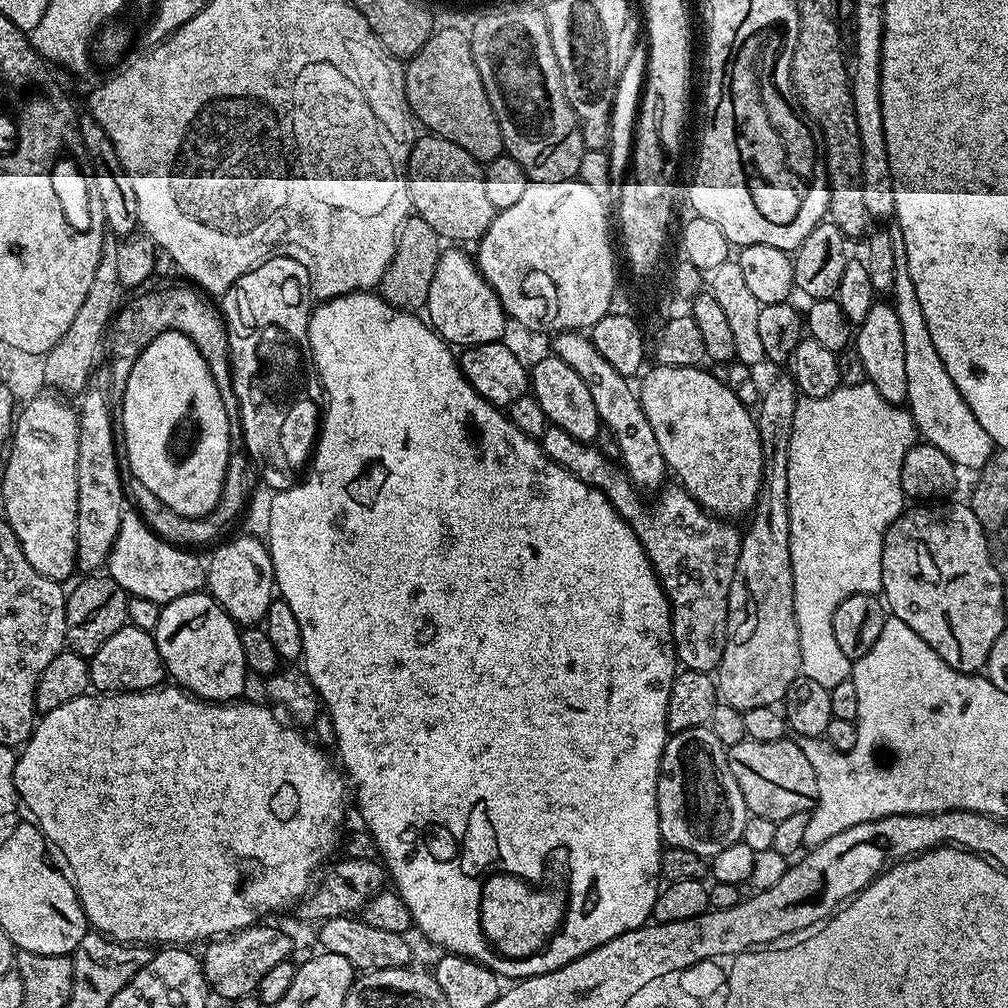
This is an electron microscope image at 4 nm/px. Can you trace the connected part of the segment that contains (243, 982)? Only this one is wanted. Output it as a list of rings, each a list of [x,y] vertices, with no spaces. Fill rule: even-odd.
[[[260,922],[250,928],[243,928],[240,932],[231,933],[223,938],[216,938],[207,945],[202,952],[204,977],[208,980],[208,987],[222,999],[235,1002],[243,996],[253,995],[262,982],[262,977],[278,962],[289,959],[293,954],[292,940],[280,928],[267,928],[267,923]]]

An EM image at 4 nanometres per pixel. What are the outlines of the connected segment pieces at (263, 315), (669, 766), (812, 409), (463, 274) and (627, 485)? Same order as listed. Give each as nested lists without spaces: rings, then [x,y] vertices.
[[[275,260],[260,274],[262,276],[256,278],[251,270],[244,272],[242,278],[238,278],[220,298],[220,312],[228,330],[236,335],[244,333],[249,325],[255,328],[275,326],[291,341],[307,343],[314,298],[304,269],[289,260]]]
[[[707,726],[669,735],[660,763],[656,809],[660,823],[660,839],[669,848],[694,850],[694,854],[711,858],[718,854],[718,850],[726,850],[726,846],[741,843],[740,835],[750,813],[742,798],[742,790],[738,790],[738,782],[734,782],[734,774],[730,774],[727,751]]]
[[[870,383],[835,388],[826,398],[797,399],[788,467],[794,614],[798,622],[801,673],[827,688],[849,680],[853,665],[834,639],[834,610],[854,594],[876,594],[882,589],[884,535],[906,507],[899,474],[906,452],[917,440],[916,424],[907,407],[886,402]]]
[[[448,246],[441,256],[435,257],[436,269],[430,282],[430,294],[426,305],[427,323],[436,335],[449,345],[494,344],[504,332],[506,313],[498,294],[486,282],[476,267],[476,261],[456,246]]]
[[[556,424],[547,425],[542,437],[542,443],[544,446],[544,453],[547,454],[551,460],[558,462],[566,470],[573,472],[573,474],[575,474],[575,476],[577,476],[582,482],[586,482],[587,484],[592,485],[593,488],[597,488],[597,490],[599,490],[600,493],[602,493],[614,506],[614,510],[618,510],[618,514],[630,527],[632,527],[634,534],[639,538],[641,546],[646,550],[646,554],[648,555],[649,562],[652,564],[652,568],[655,570],[657,576],[660,577],[660,585],[664,588],[664,593],[668,599],[668,605],[672,611],[672,644],[676,647],[677,661],[679,661],[684,668],[689,668],[695,672],[706,672],[709,674],[715,673],[716,669],[719,668],[720,663],[722,662],[724,643],[728,637],[728,591],[730,590],[730,582],[734,578],[734,570],[736,569],[736,563],[738,562],[738,554],[740,553],[741,529],[739,527],[736,529],[735,526],[732,525],[735,523],[729,522],[727,519],[713,516],[712,513],[704,509],[685,488],[680,487],[679,483],[676,482],[672,482],[672,485],[669,483],[667,486],[661,487],[658,492],[660,497],[658,497],[653,504],[647,504],[647,502],[640,497],[643,495],[638,491],[636,485],[632,483],[628,473],[624,471],[623,467],[621,467],[617,461],[611,460],[610,457],[602,455],[596,448],[595,443],[570,438],[570,434],[566,434],[566,430],[562,430]]]

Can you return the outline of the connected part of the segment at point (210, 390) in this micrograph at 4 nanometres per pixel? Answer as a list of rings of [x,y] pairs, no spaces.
[[[181,332],[158,334],[158,338],[154,338],[154,342],[150,342],[150,346],[146,346],[142,350],[142,354],[138,354],[138,362],[134,362],[134,370],[130,370],[130,378],[126,378],[126,390],[122,397],[122,403],[124,405],[121,406],[120,412],[118,408],[118,420],[119,423],[120,420],[124,423],[122,448],[123,451],[124,448],[128,451],[128,460],[126,456],[127,471],[129,468],[134,479],[142,482],[142,486],[146,486],[146,490],[150,490],[150,494],[162,498],[162,502],[166,502],[166,506],[170,506],[170,510],[174,510],[174,514],[194,517],[210,514],[210,510],[214,510],[214,506],[218,506],[220,497],[224,494],[228,456],[230,454],[230,422],[227,421],[226,406],[222,402],[222,394],[218,394],[214,378],[211,377],[210,367],[207,366],[204,355],[200,353],[200,347]]]

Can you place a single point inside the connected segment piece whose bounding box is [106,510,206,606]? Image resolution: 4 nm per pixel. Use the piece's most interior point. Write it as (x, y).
(145, 565)

